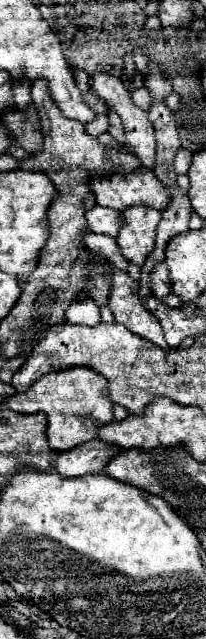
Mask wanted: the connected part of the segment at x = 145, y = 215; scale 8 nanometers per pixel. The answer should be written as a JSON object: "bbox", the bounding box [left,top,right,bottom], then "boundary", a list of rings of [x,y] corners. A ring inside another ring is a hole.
{"bbox":[116,207,162,267],"boundary":[[[130,207],[122,211],[122,219],[124,219],[124,225],[116,241],[122,249],[122,255],[128,261],[142,267],[144,259],[154,249],[156,227],[162,219],[162,211],[150,209],[150,207]]]}

